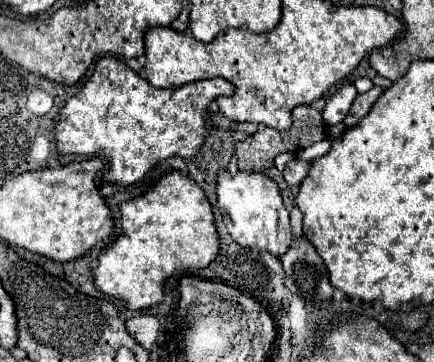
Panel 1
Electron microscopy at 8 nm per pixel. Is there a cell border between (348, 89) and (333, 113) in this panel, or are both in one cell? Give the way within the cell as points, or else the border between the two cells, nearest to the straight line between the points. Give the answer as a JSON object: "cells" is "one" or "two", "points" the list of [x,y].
{"cells":"one","points":[[342,103],[332,110]]}

